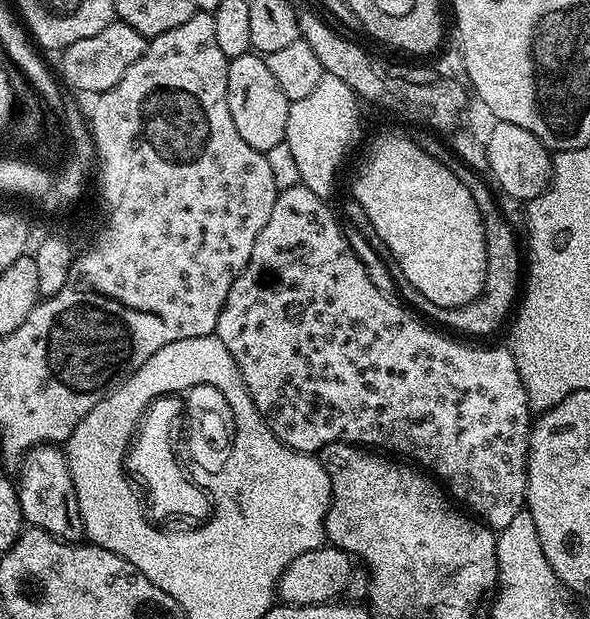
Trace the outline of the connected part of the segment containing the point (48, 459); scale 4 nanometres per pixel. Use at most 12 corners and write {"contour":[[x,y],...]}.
{"contour":[[28,450],[18,463],[29,527],[76,544],[82,512],[65,451]]}

